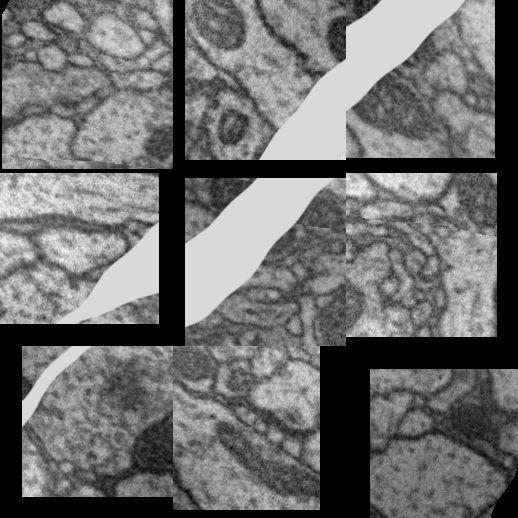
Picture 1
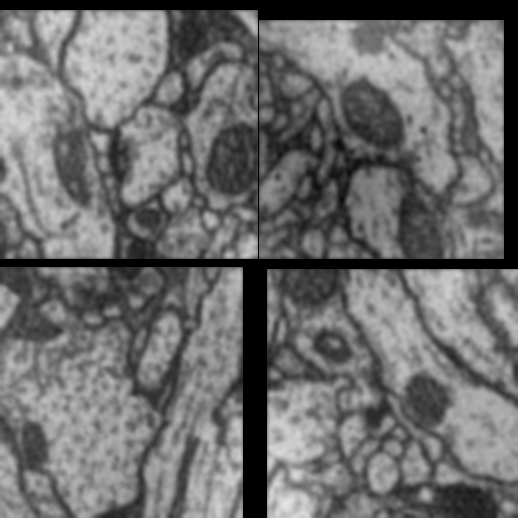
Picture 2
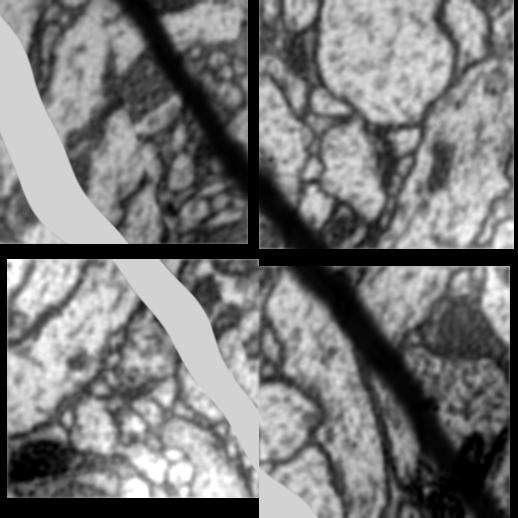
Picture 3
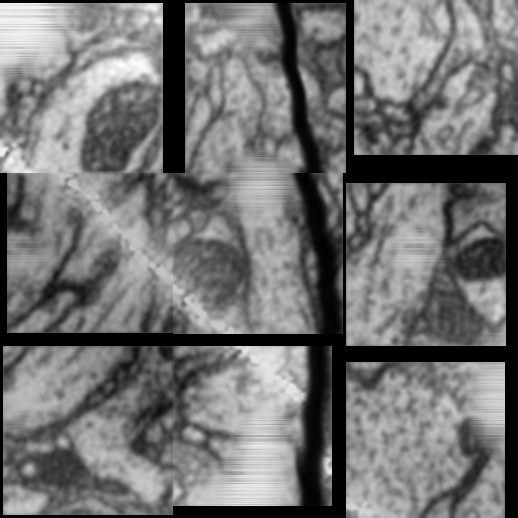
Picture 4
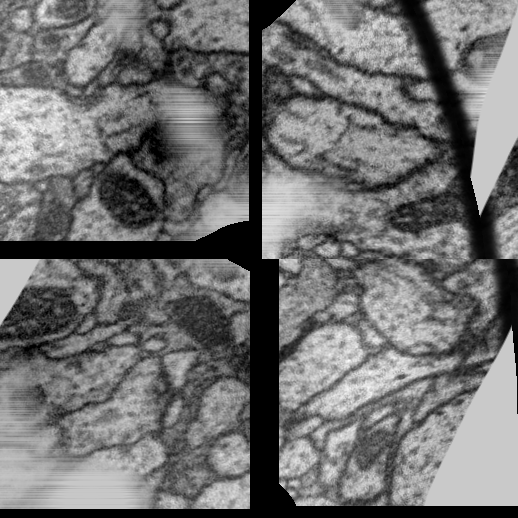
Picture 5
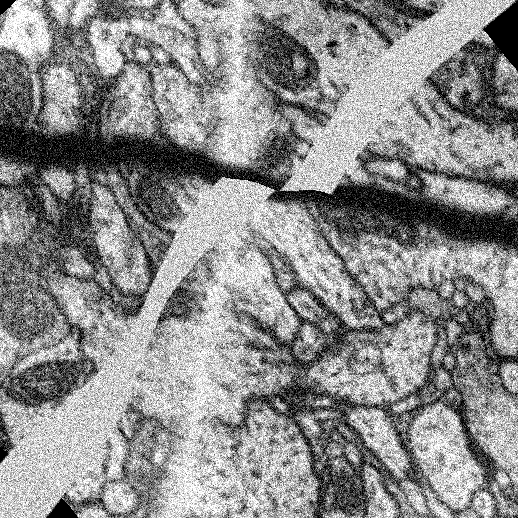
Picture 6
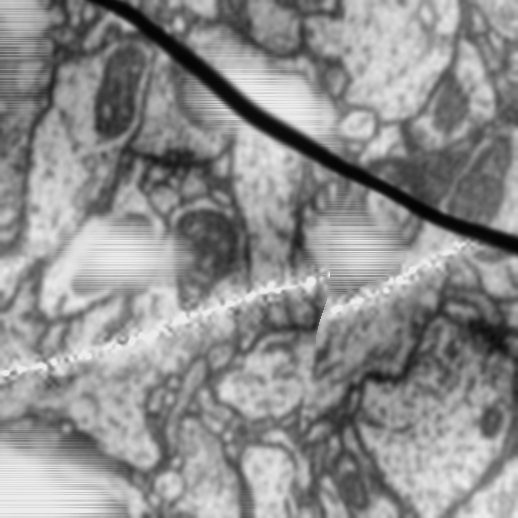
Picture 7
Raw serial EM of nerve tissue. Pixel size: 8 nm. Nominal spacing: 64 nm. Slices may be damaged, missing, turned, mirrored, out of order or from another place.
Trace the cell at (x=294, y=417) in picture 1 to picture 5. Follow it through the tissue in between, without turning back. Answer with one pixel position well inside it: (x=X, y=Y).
(x=85, y=60)

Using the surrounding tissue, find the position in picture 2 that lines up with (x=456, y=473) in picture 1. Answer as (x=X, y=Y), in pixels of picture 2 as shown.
(x=139, y=27)

